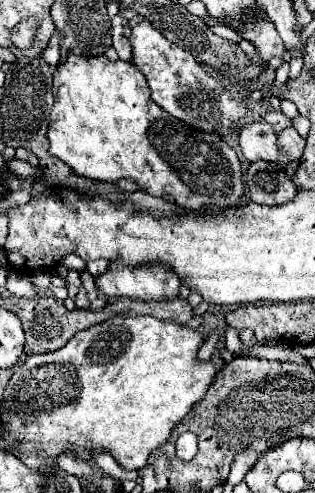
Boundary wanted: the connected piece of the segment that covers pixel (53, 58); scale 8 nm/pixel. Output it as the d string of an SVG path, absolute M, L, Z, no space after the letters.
M55 32L49 46L43 50L43 60L47 60L51 66L59 64L59 44L61 44L61 36L59 36L59 32Z

